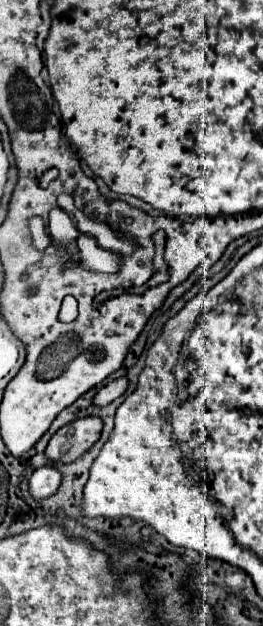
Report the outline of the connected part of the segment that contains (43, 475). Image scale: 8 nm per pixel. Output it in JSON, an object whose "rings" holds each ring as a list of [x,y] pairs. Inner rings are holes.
{"rings":[[[55,466],[37,468],[29,478],[29,492],[35,500],[45,500],[57,492],[61,484],[61,474]]]}

